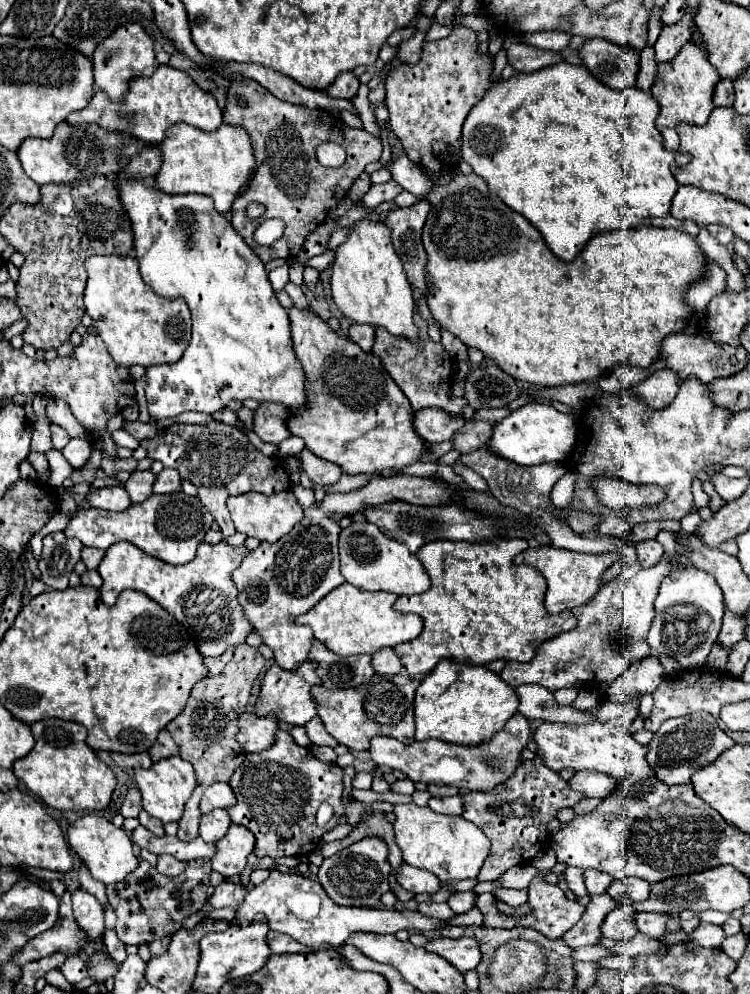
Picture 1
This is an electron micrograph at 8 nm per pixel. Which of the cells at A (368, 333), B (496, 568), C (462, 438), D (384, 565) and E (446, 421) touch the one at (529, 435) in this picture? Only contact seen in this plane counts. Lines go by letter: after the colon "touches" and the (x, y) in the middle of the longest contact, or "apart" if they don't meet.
A: apart
B: apart
C: touches (490, 434)
D: apart
E: apart

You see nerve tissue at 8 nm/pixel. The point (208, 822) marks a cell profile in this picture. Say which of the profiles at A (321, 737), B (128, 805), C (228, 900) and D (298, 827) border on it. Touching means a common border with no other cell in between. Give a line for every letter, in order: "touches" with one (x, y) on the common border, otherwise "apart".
A: apart
B: apart
C: apart
D: touches (229, 816)

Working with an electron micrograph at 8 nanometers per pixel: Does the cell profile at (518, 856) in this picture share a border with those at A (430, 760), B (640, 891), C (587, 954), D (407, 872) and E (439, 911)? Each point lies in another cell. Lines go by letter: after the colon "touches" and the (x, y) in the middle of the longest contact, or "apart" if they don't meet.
A: touches (499, 784)
B: apart
C: apart
D: apart
E: apart

